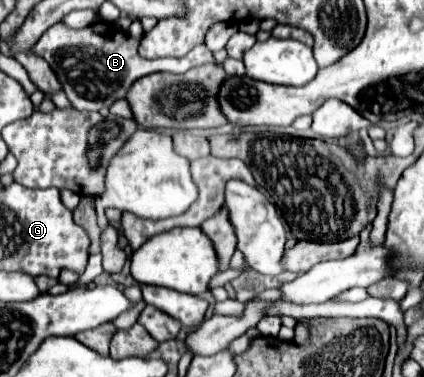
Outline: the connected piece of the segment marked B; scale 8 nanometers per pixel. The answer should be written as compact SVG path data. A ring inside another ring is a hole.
M95 22L87 28L75 30L65 24L53 24L45 34L39 38L39 42L33 46L33 52L43 56L55 76L59 78L65 96L77 110L101 110L109 108L115 100L125 98L131 84L147 74L155 72L173 72L183 74L195 66L215 62L213 54L205 44L199 44L183 58L157 58L147 60L141 58L137 52L139 40L131 38L129 34L123 36L123 30L109 22Z

